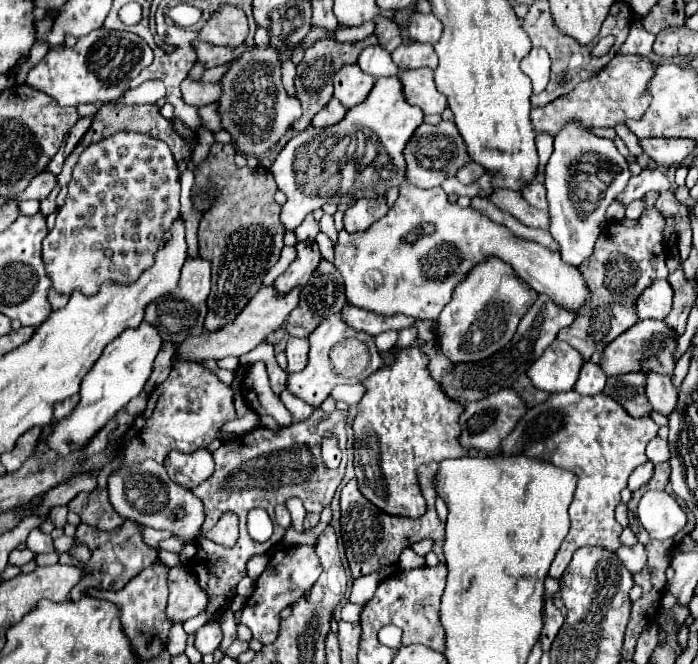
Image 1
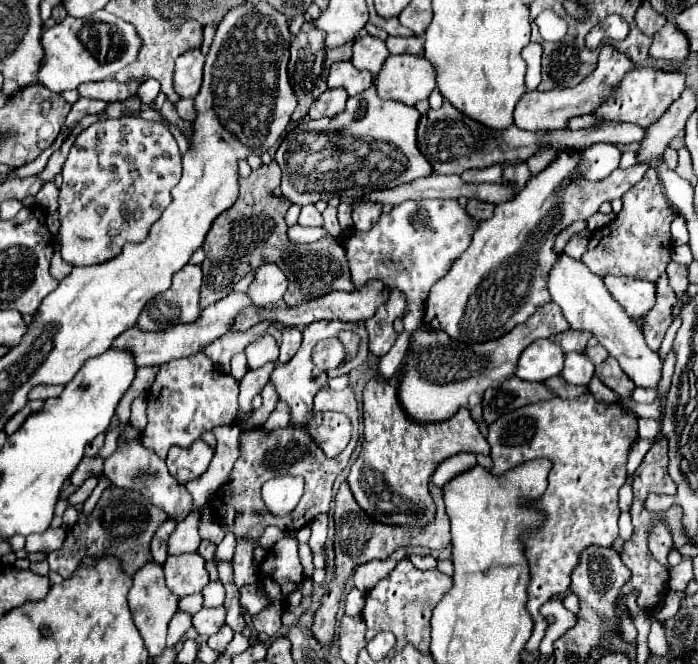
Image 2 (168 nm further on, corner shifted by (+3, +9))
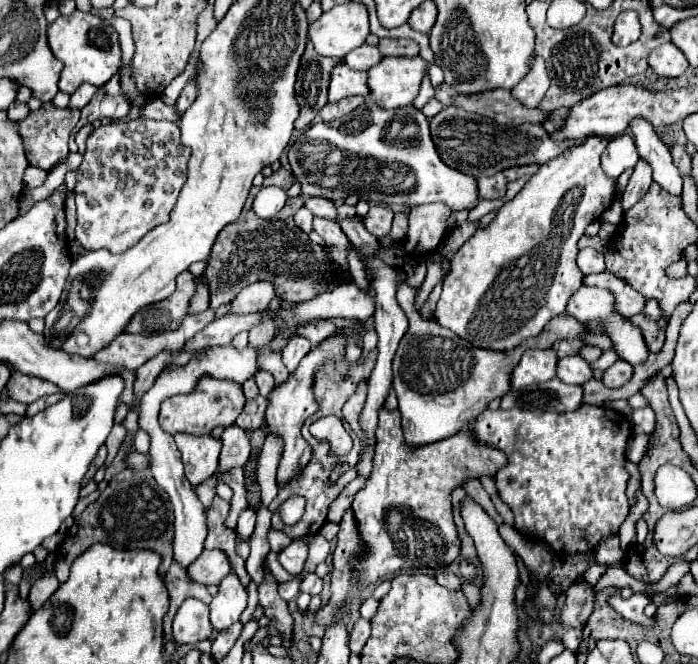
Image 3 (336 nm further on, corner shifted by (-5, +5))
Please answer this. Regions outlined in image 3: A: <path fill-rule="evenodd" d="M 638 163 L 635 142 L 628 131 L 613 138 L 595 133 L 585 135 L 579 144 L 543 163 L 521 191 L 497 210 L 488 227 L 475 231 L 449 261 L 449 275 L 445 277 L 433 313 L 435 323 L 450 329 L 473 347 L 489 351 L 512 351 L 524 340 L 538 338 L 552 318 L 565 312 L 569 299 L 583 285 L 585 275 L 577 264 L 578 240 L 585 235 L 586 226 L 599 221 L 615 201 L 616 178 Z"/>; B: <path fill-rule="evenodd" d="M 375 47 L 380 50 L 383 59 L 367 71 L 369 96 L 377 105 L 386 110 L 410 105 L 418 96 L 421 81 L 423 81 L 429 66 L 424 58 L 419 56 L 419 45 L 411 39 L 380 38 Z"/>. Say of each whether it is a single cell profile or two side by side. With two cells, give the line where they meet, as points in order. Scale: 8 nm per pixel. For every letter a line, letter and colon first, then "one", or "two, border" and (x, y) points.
A: two, border (611, 138), (599, 159), (602, 170), (615, 180)
B: two, border (418, 56), (389, 55), (383, 57)

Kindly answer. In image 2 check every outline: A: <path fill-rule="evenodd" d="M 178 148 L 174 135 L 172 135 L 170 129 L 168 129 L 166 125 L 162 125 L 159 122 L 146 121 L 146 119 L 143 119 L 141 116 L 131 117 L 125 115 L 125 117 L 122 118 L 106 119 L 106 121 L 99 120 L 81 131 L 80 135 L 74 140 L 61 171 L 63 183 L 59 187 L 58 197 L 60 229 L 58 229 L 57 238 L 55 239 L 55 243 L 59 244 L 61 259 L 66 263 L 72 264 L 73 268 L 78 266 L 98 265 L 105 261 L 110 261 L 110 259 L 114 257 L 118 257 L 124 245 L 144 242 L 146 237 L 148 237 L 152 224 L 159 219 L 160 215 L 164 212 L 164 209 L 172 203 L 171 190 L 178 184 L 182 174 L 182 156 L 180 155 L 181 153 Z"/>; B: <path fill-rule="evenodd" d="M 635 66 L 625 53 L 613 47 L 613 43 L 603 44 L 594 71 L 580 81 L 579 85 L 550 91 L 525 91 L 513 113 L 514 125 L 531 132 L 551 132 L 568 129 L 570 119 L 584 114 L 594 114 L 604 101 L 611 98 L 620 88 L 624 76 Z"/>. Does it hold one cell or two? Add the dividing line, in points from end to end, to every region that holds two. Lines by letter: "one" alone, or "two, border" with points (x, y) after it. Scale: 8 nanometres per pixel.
A: one
B: one

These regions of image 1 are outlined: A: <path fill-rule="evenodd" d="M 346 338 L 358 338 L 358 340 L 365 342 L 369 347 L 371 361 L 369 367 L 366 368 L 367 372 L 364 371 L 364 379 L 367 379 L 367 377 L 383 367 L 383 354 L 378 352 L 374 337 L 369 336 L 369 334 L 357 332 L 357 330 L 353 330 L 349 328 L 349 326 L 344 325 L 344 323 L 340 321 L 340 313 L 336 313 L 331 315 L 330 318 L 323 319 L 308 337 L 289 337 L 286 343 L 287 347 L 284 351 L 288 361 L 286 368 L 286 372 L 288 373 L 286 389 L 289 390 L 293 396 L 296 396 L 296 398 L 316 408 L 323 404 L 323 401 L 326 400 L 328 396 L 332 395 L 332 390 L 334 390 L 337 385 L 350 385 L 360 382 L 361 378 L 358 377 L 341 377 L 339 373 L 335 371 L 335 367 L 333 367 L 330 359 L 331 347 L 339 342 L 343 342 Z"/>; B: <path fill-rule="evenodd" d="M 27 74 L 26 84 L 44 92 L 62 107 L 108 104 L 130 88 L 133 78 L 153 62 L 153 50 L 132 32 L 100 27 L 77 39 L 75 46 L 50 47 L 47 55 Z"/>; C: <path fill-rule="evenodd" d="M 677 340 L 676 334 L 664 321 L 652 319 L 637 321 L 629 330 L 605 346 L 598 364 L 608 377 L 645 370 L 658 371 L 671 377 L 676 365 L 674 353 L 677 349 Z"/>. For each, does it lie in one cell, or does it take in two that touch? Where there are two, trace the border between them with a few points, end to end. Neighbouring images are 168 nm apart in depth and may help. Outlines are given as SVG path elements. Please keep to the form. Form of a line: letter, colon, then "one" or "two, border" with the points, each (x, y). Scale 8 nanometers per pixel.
A: two, border (308, 337), (309, 349), (304, 367), (298, 371), (288, 373)
B: one
C: one

